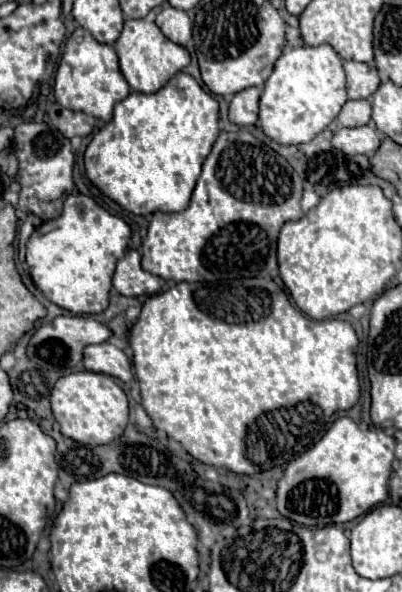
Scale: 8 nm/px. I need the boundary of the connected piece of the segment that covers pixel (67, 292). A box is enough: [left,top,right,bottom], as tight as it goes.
[27,194,131,314]

